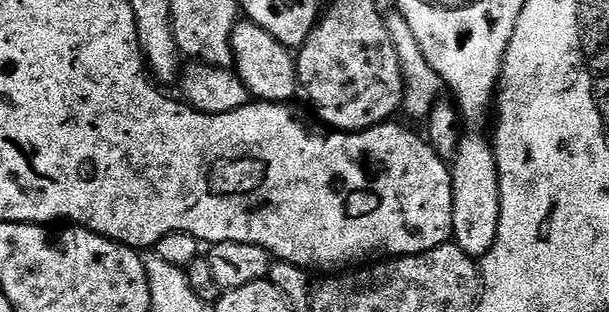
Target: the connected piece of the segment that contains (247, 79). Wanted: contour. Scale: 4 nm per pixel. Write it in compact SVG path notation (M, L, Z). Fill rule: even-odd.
M248 18L238 19L235 30L231 34L231 46L233 47L233 63L237 77L245 83L250 97L261 102L289 102L293 95L298 95L297 61L294 53L286 48L283 42L279 42L263 26L259 26L254 20Z

